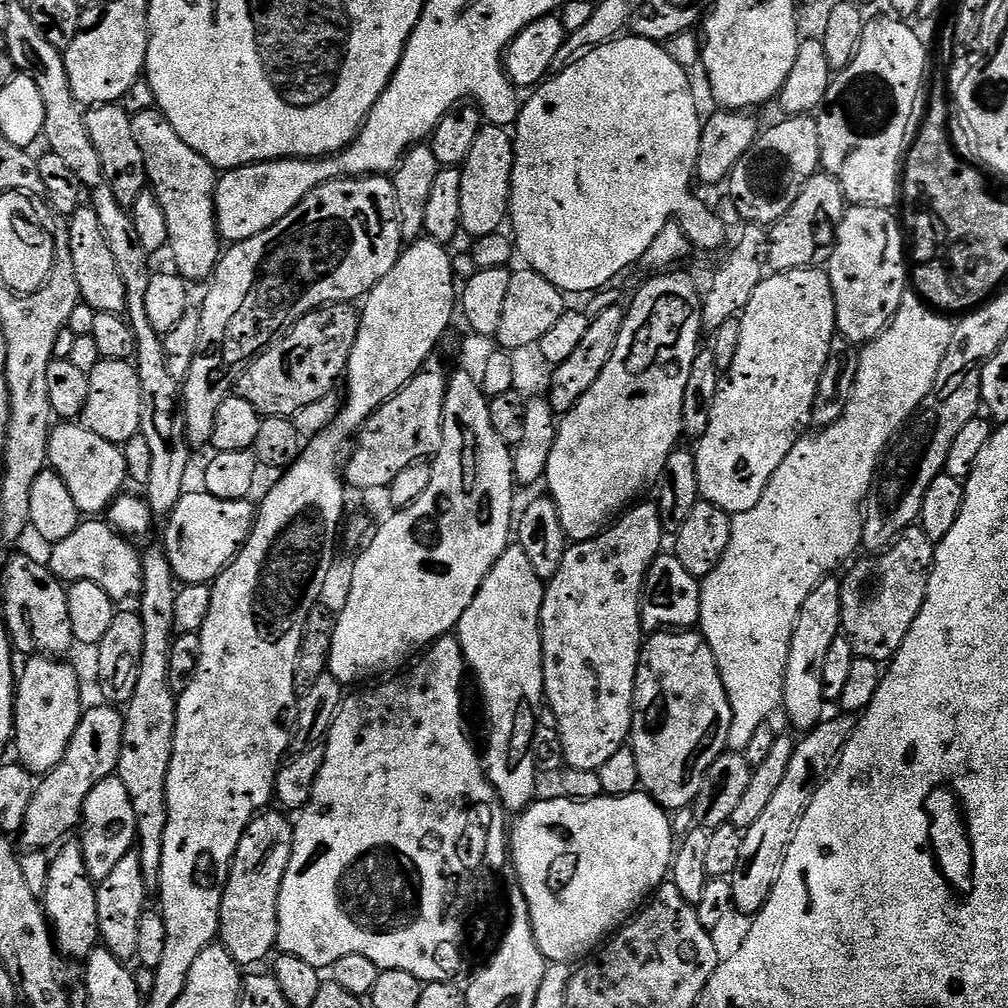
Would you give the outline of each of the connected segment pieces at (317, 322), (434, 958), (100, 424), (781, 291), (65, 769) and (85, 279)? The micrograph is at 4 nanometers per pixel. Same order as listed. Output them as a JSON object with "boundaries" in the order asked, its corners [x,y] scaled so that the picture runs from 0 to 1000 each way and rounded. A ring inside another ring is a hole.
{"boundaries":[[[[348,301],[324,302],[313,306],[308,312],[298,314],[271,340],[262,346],[253,357],[249,358],[239,368],[232,378],[233,392],[244,395],[252,407],[258,409],[259,414],[284,413],[293,414],[294,410],[301,409],[304,403],[316,401],[319,395],[330,392],[329,384],[338,380],[344,370],[347,351],[351,347],[351,339],[355,335],[357,326],[357,310]]],[[[448,629],[441,630],[429,639],[404,664],[406,667],[398,675],[387,675],[391,673],[385,673],[381,675],[385,675],[382,679],[373,679],[370,683],[361,683],[358,687],[347,688],[346,690],[344,688],[338,693],[337,703],[331,712],[328,724],[325,725],[323,737],[321,738],[321,759],[319,764],[315,764],[315,772],[312,776],[312,788],[308,788],[308,796],[297,807],[298,814],[295,813],[292,817],[292,839],[290,840],[288,859],[284,859],[284,871],[280,871],[280,883],[276,887],[276,931],[274,932],[274,940],[281,947],[300,950],[300,954],[308,954],[308,958],[325,962],[328,961],[331,954],[335,954],[335,950],[343,950],[343,946],[363,946],[363,950],[367,950],[367,954],[371,954],[378,962],[383,964],[399,962],[403,966],[411,966],[411,970],[415,970],[418,974],[446,972],[447,964],[452,964],[452,956],[456,956],[456,944],[454,943],[456,941],[456,913],[460,913],[460,901],[464,901],[465,895],[470,890],[476,889],[476,885],[480,885],[480,881],[484,881],[484,857],[496,857],[496,853],[506,853],[506,829],[502,824],[502,817],[500,821],[501,799],[497,798],[491,782],[480,778],[480,770],[476,770],[476,762],[472,762],[472,750],[468,750],[468,746],[464,746],[464,738],[460,738],[460,730],[456,730],[456,701],[452,695],[452,683],[456,679],[456,662],[461,658],[460,646],[455,634]]],[[[100,356],[97,363],[87,370],[89,392],[85,395],[85,403],[81,407],[78,420],[85,427],[90,427],[105,438],[113,438],[122,442],[126,437],[139,432],[141,419],[141,383],[137,379],[135,363],[131,357]]],[[[811,264],[759,273],[732,316],[732,351],[728,351],[728,359],[717,374],[712,395],[708,395],[704,423],[700,423],[700,431],[696,431],[688,444],[695,493],[723,510],[752,502],[752,494],[756,494],[756,486],[760,486],[764,474],[768,474],[768,466],[776,462],[776,454],[788,446],[806,421],[808,391],[817,370],[825,337],[831,331],[827,292],[820,269]]],[[[88,701],[84,705],[77,716],[77,724],[73,724],[73,732],[69,732],[69,740],[62,756],[58,756],[54,764],[43,767],[37,777],[36,787],[30,792],[30,801],[26,803],[24,818],[18,826],[19,836],[24,836],[25,842],[52,843],[66,830],[63,829],[66,825],[74,826],[80,816],[89,784],[114,767],[117,752],[121,748],[123,708],[118,701],[102,701]]],[[[81,204],[66,215],[69,256],[73,256],[73,276],[77,276],[77,288],[82,301],[93,306],[95,310],[122,311],[127,305],[124,281],[121,272],[117,272],[117,263],[113,260],[109,243],[101,233],[101,223],[97,221],[97,212],[89,204]]]]}

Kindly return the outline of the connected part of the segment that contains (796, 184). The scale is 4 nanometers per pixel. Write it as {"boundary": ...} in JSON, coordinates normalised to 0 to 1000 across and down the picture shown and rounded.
{"boundary":[[[805,114],[774,117],[767,127],[751,134],[749,141],[736,153],[732,165],[720,180],[721,193],[728,200],[735,219],[765,224],[771,222],[788,204],[796,185],[814,170],[812,125]]]}

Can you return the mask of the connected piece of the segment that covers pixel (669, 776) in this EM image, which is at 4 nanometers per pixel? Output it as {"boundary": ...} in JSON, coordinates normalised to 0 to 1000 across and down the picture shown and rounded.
{"boundary":[[[660,625],[646,628],[638,636],[635,645],[635,656],[631,666],[631,690],[627,693],[627,728],[625,731],[625,741],[629,752],[633,752],[633,772],[635,782],[642,786],[656,802],[660,804],[679,804],[687,800],[693,788],[697,772],[704,764],[705,758],[716,749],[722,742],[722,729],[724,728],[724,696],[720,692],[720,681],[716,681],[716,673],[712,669],[712,657],[708,657],[708,645],[700,637],[700,633],[695,631],[690,625]]]}

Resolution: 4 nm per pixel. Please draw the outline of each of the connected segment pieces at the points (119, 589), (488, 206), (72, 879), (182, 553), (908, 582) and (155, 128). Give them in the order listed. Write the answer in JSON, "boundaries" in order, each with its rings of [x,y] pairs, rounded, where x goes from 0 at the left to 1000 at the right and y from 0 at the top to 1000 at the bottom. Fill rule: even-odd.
{"boundaries":[[[[99,514],[84,515],[69,530],[69,534],[62,534],[62,538],[51,541],[52,553],[46,556],[52,568],[62,576],[74,577],[84,575],[93,577],[109,589],[112,597],[127,595],[138,592],[141,581],[141,555],[140,549],[135,549],[135,544],[128,533],[118,529],[111,523],[110,519]],[[103,519],[103,520],[102,520]]],[[[480,125],[477,126],[474,137],[470,137],[470,145],[466,148],[466,153],[462,157],[462,161],[456,167],[458,173],[458,212],[456,213],[456,224],[461,231],[465,230],[465,235],[481,234],[482,232],[490,232],[497,229],[501,225],[502,219],[506,214],[506,203],[508,200],[508,166],[510,165],[510,157],[512,149],[510,146],[509,136],[506,134],[505,128],[500,125]]],[[[63,835],[55,842],[50,853],[50,871],[42,890],[44,907],[52,922],[56,943],[61,949],[86,953],[87,947],[99,937],[97,923],[97,891],[95,877],[85,863],[85,851],[78,836]]],[[[201,486],[184,487],[177,502],[166,513],[163,524],[163,549],[169,554],[176,576],[183,579],[206,579],[221,569],[226,559],[250,529],[255,505],[249,495],[221,496]]],[[[906,522],[899,525],[885,543],[878,544],[872,550],[862,551],[862,556],[850,555],[840,564],[841,572],[836,572],[833,581],[835,627],[850,651],[874,657],[884,656],[888,651],[907,613],[911,613],[915,605],[915,597],[921,584],[921,569],[925,566],[926,551],[927,537],[919,534],[913,523]]],[[[156,106],[132,115],[131,128],[133,141],[137,141],[137,149],[141,149],[145,161],[146,182],[157,200],[161,200],[161,208],[165,208],[167,246],[175,261],[174,269],[188,280],[205,279],[220,253],[220,235],[214,223],[215,168],[204,161],[196,149],[188,149],[188,145],[177,137],[173,125],[169,125]]]]}

